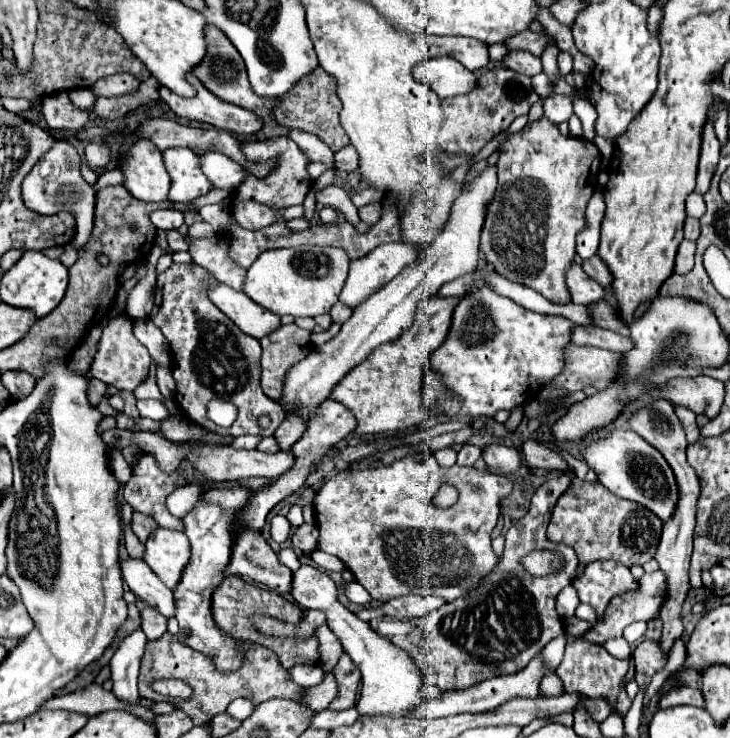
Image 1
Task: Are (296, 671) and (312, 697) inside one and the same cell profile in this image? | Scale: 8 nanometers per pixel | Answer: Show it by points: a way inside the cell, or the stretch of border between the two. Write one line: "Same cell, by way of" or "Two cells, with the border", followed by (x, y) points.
Two cells, with the border (303, 689), (319, 685), (323, 681), (324, 675), (326, 673)

